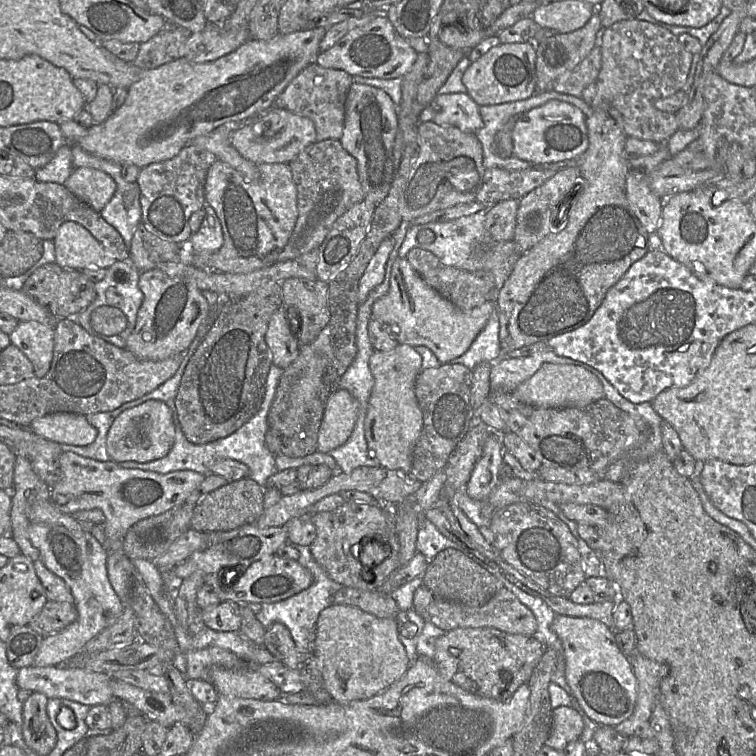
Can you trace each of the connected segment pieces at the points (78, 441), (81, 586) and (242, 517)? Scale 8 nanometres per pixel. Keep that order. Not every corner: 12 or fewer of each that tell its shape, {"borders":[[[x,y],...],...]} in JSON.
{"borders":[[[53,413],[28,427],[58,444],[87,446],[97,430],[86,415]],[[30,523],[77,619],[43,638],[33,666],[63,666],[125,605],[89,532]],[[229,482],[195,506],[190,529],[230,531],[255,524],[264,490]]]}

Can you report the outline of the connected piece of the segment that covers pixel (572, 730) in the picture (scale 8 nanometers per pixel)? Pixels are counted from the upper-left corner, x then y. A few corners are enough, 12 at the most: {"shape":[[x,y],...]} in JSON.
{"shape":[[572,707],[553,709],[545,745],[563,751],[580,738],[582,717]]}

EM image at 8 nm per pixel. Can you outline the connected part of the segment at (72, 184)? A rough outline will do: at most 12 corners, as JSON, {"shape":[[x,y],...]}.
{"shape":[[73,169],[64,185],[98,213],[112,199],[111,176]]}

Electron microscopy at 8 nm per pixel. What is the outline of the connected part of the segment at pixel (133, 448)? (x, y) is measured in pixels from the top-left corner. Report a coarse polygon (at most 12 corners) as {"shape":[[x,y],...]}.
{"shape":[[170,407],[124,410],[106,438],[111,461],[151,462],[175,440]]}

